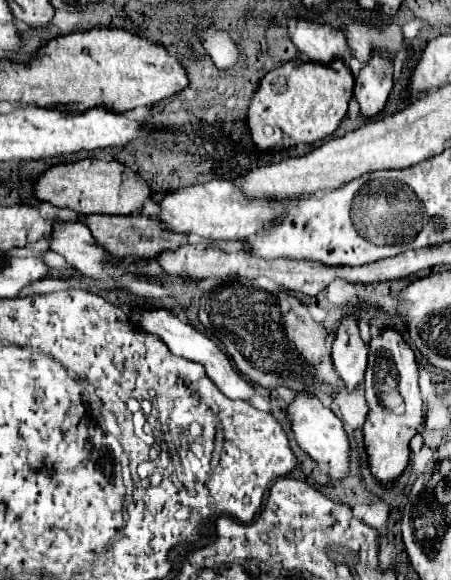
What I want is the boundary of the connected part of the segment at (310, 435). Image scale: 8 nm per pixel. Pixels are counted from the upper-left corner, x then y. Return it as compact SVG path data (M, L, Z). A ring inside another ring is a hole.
M297 394L295 402L289 404L287 408L293 434L297 444L319 464L329 466L329 478L347 478L349 474L349 462L351 462L351 444L347 438L347 432L343 430L343 422L329 410L325 408L319 398L311 394Z

